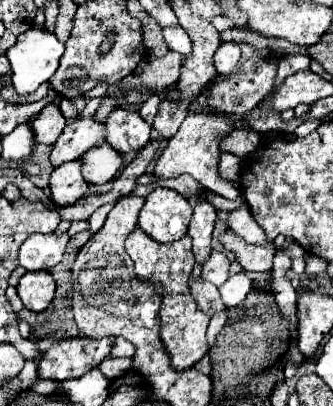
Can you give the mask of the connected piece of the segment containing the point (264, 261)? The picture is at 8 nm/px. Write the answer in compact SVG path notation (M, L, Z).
M227 231L219 237L221 245L235 253L237 261L245 271L270 271L273 267L275 249L271 245L249 245L233 231Z

